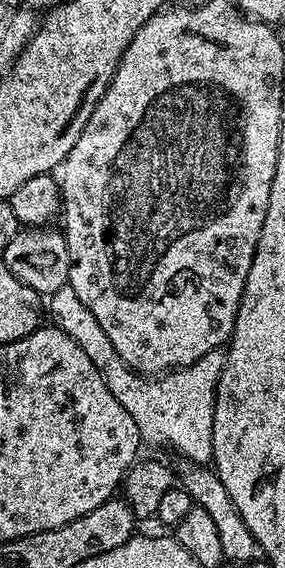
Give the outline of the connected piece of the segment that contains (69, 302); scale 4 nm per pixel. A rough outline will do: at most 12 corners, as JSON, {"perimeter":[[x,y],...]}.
{"perimeter":[[67,286],[46,308],[134,418],[141,441],[212,459],[225,353],[157,375],[122,362]]}

